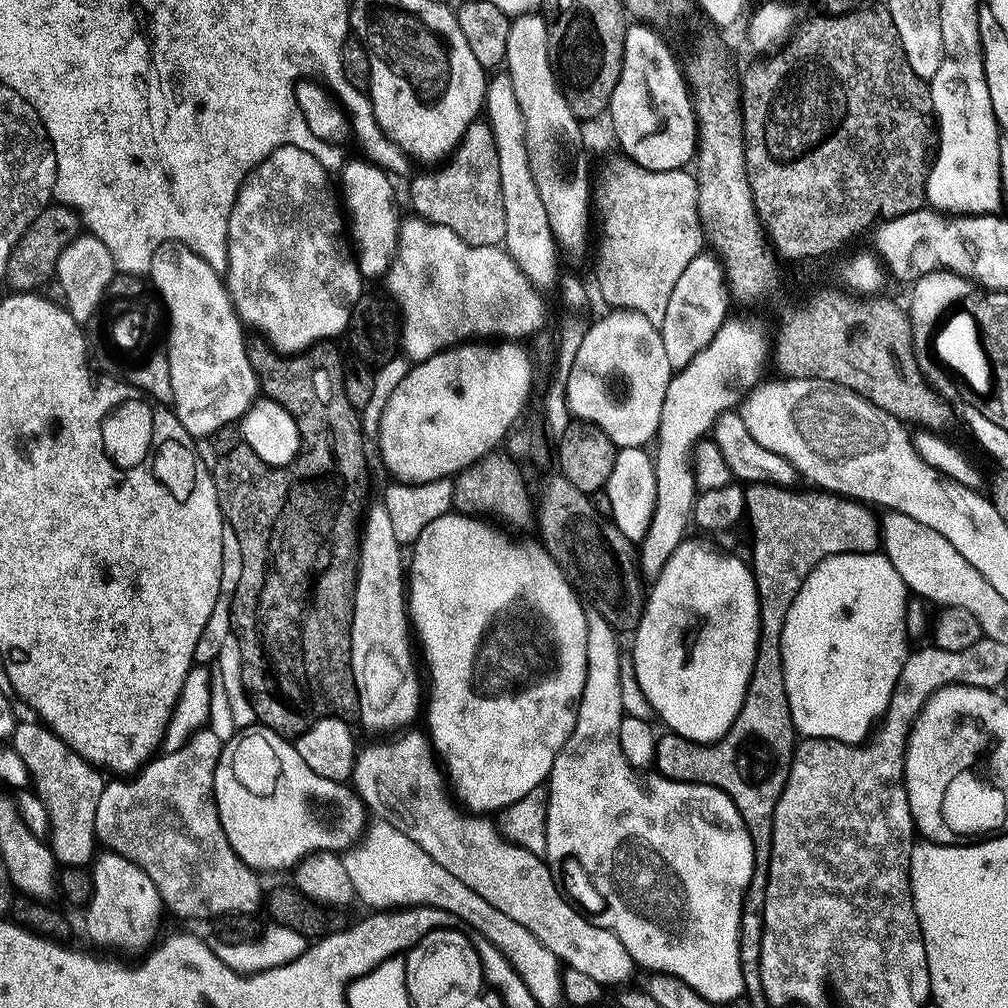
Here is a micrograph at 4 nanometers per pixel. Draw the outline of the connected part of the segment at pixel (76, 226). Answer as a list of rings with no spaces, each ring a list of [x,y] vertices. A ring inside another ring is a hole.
[[[50,206],[42,214],[38,214],[38,222],[26,230],[22,242],[14,246],[14,254],[10,254],[10,268],[8,270],[7,287],[12,287],[11,291],[16,294],[36,294],[41,291],[43,284],[53,283],[56,275],[56,267],[62,258],[64,251],[73,244],[82,234],[82,221],[80,213],[74,208],[65,208],[63,206]]]

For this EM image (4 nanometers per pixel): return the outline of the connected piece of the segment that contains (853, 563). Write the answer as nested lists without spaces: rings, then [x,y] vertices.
[[[883,554],[831,556],[829,560],[822,561],[804,579],[804,585],[794,606],[790,606],[790,614],[786,618],[786,626],[782,630],[780,639],[784,677],[786,678],[786,698],[790,698],[790,710],[796,731],[804,740],[833,740],[843,744],[863,744],[873,735],[877,725],[888,715],[888,708],[892,705],[894,698],[894,690],[898,686],[898,678],[902,678],[902,670],[910,655],[910,647],[908,648],[908,599],[910,599],[910,593],[906,582],[902,582],[898,570],[894,570],[888,557]]]

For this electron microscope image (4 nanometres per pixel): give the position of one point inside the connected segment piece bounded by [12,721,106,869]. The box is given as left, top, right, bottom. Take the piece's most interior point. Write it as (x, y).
(70, 787)

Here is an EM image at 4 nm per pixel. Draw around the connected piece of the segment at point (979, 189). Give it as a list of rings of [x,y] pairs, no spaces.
[[[940,76],[940,80],[932,77],[930,87],[938,121],[938,151],[928,173],[927,203],[952,218],[999,213],[1000,199],[1004,196],[1004,176],[1000,173],[1002,133],[990,92],[972,88],[968,96],[984,96],[984,100],[968,100],[972,116],[960,116],[960,100],[944,100],[952,88],[960,92],[960,76]]]

